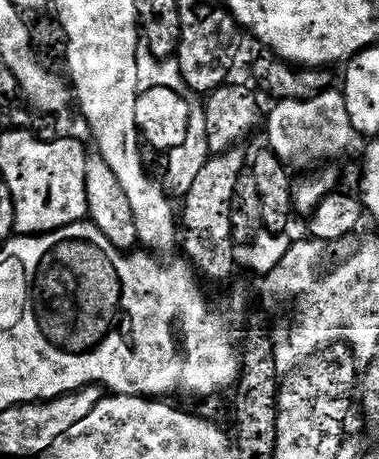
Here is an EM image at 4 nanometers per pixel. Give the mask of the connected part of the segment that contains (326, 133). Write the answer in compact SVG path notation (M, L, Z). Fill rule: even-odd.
M328 88L315 97L290 98L287 101L279 100L275 105L278 106L276 106L271 113L269 110L268 116L265 118L264 129L266 125L266 137L270 140L270 142L268 142L268 148L274 152L287 167L302 169L298 171L309 170L319 163L329 162L326 161L329 157L340 156L341 153L349 147L350 140L355 140L356 134L352 127L352 119L348 115L348 103L344 99L342 92L337 88Z

